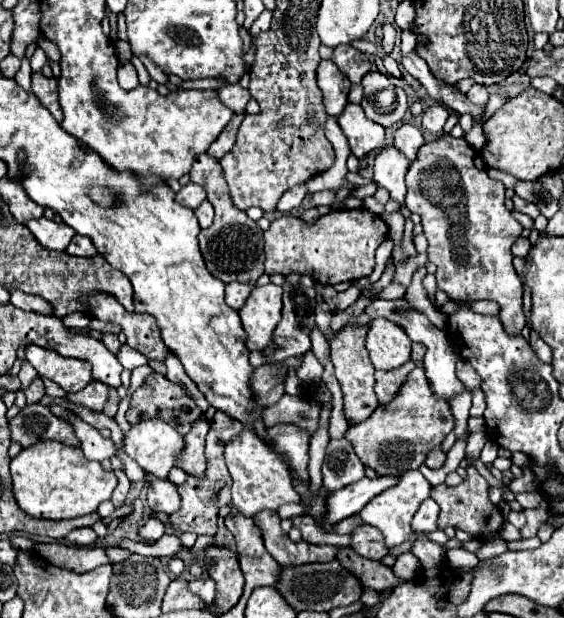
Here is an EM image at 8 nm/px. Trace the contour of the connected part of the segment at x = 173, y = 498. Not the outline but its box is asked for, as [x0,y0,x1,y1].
[147,474,181,516]

